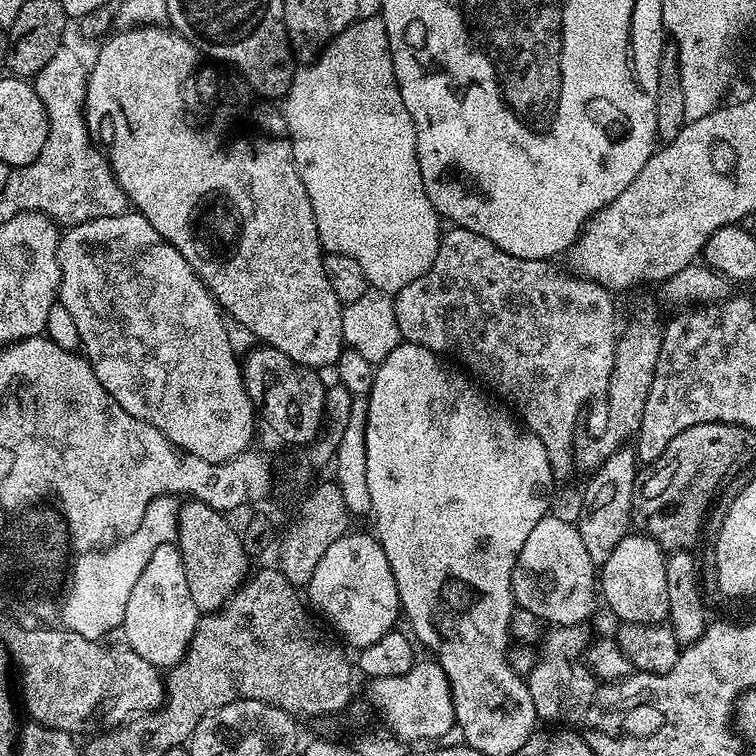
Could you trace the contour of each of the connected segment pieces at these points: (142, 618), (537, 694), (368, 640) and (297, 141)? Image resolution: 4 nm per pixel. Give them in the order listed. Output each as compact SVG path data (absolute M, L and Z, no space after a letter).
M175 543L158 546L158 550L150 554L146 570L142 570L138 582L134 582L134 590L130 590L130 598L124 604L122 633L128 639L125 640L127 647L132 648L134 654L146 658L146 662L155 668L173 668L186 654L201 615L194 606L194 598L190 598L190 586L186 586L186 570L182 570L180 549Z
M553 627L552 632L543 637L544 656L537 659L535 668L532 668L526 677L530 690L530 698L534 698L534 710L537 721L548 726L576 726L583 721L584 711L596 692L598 681L592 675L591 668L587 667L582 657L590 643L587 627L575 628Z
M347 532L334 542L323 554L314 576L306 585L306 596L309 605L316 606L356 650L368 648L391 631L397 625L395 622L399 621L402 610L397 583L385 551L379 539L371 533Z
M379 15L365 20L358 20L350 25L342 34L326 45L324 51L315 60L297 67L292 73L290 90L282 98L282 115L285 129L292 142L294 166L298 170L298 178L302 178L302 186L306 186L306 194L310 198L310 206L314 206L314 222L318 226L320 246L325 253L337 252L346 254L362 266L362 274L366 274L369 285L373 289L389 294L402 290L402 286L410 286L414 278L422 278L426 270L430 270L430 262L434 262L434 254L438 254L440 237L442 235L442 217L426 194L426 186L422 182L422 170L418 166L416 153L416 131L410 118L410 110L406 110L406 102L402 102L402 94L398 90L398 82L394 78L394 66L388 49L386 26Z

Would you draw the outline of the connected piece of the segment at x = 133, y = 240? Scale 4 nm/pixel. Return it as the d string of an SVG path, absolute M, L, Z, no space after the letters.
M129 210L114 218L94 218L90 222L71 225L60 237L58 262L60 263L58 302L66 306L66 310L70 310L70 314L74 317L74 326L78 326L83 355L94 370L98 382L102 382L104 389L111 394L114 402L118 402L118 406L122 406L122 410L126 410L126 414L157 428L181 453L197 456L211 464L232 460L253 447L252 439L256 436L258 412L244 389L242 364L237 352L232 348L228 337L229 325L224 324L222 309L208 287L200 281L190 262L182 258L182 254L173 244L161 238L158 230L150 226L150 222L141 212Z

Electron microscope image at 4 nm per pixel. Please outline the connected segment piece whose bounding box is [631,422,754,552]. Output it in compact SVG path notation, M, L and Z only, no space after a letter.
M706 422L698 426L690 426L690 430L682 430L678 438L662 450L656 463L647 470L637 471L633 486L633 504L631 527L637 533L650 537L654 543L668 552L679 552L691 549L692 543L700 536L700 527L704 524L704 515L720 488L720 483L732 472L732 467L752 448L754 433L748 428L726 422Z

